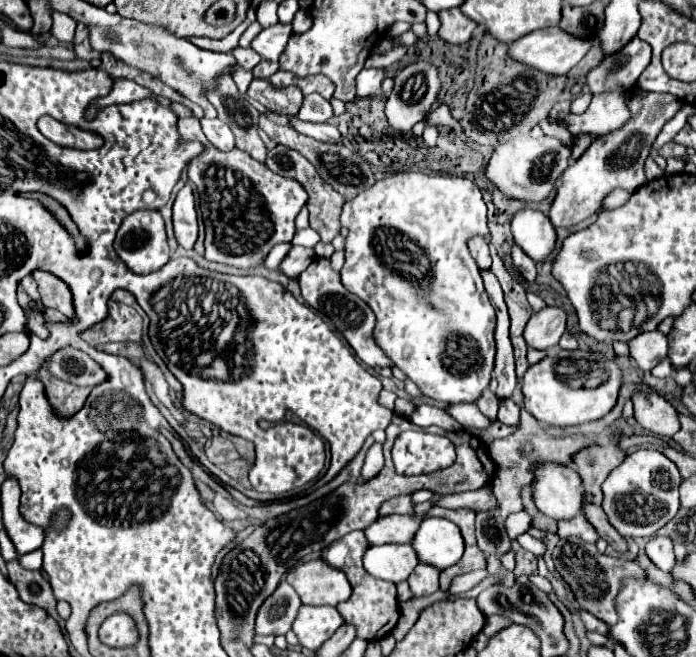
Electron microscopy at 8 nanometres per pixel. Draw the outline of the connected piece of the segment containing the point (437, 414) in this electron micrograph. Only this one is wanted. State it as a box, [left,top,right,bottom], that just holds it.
[411,404,461,430]

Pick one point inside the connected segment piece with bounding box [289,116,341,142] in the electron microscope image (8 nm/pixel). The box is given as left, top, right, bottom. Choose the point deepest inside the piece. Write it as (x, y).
(324, 132)

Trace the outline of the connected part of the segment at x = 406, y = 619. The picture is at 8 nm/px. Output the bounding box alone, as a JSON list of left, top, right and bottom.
[393,590,450,640]

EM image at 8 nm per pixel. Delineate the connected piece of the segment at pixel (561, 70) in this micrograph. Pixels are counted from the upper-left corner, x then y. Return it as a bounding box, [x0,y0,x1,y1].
[509,28,591,76]

